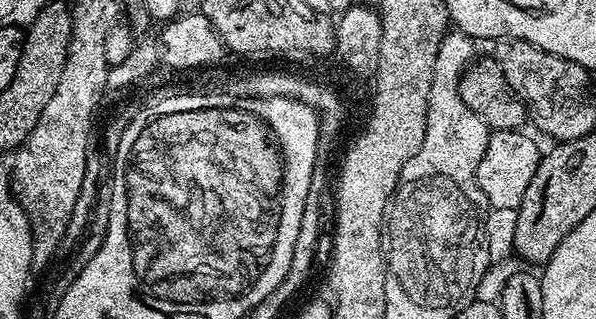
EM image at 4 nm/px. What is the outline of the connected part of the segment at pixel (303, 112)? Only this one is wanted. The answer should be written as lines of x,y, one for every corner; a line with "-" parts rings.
281,97
264,98
264,118
268,118
271,129
275,126
284,126
284,142
278,149
280,154
288,154
288,186
282,188
284,226
280,226
280,242
276,242
276,258
272,258
272,270
268,270
268,278
272,278
272,282
281,282
294,256
294,240
298,240
298,228
302,228
302,212
316,162
319,120
315,111
306,104
296,101
295,98

